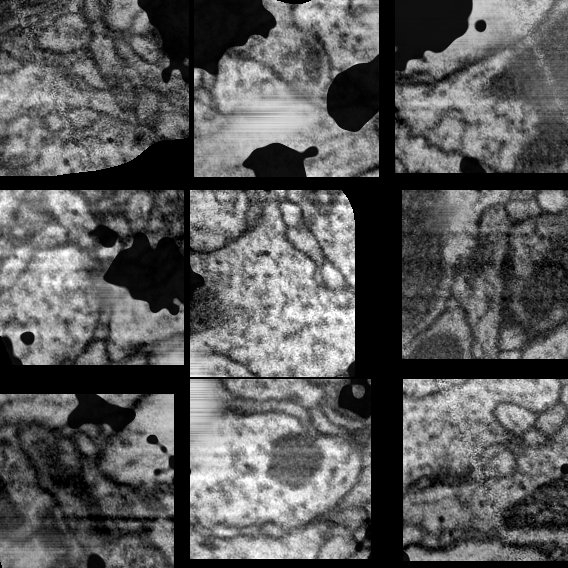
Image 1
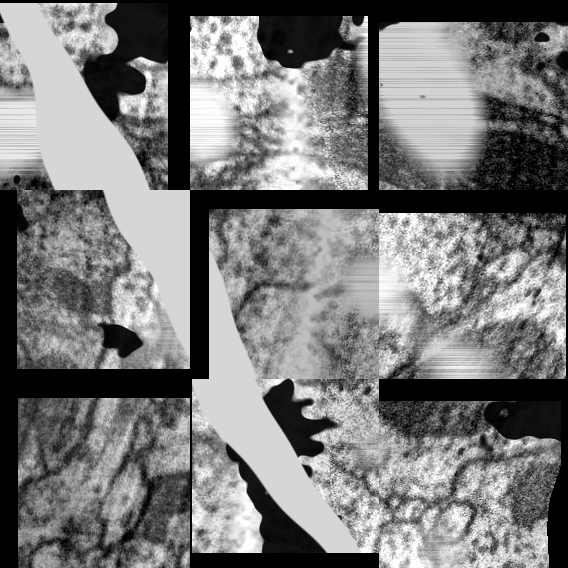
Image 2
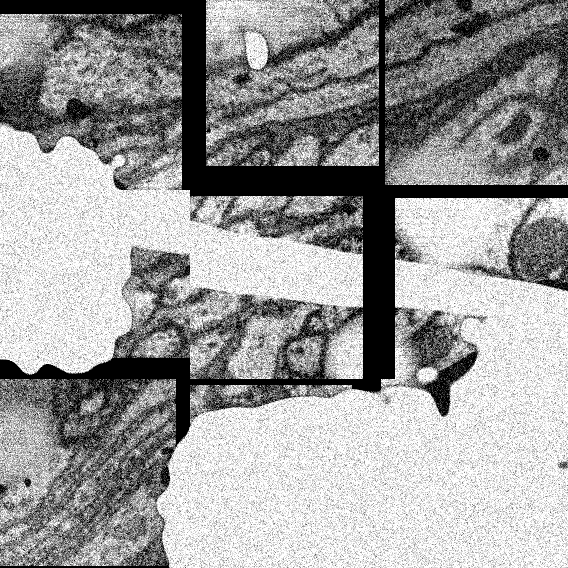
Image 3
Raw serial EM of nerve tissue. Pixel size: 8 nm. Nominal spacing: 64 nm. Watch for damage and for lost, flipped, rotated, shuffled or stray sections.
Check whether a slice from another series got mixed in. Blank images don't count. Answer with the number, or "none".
3

